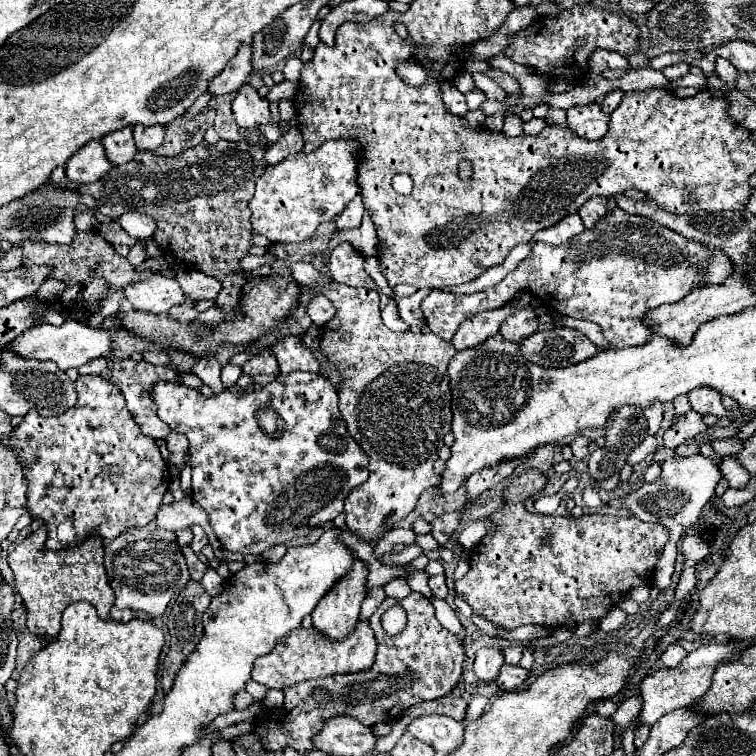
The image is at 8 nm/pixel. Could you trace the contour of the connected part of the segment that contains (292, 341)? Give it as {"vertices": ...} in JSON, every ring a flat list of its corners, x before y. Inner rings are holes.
{"vertices":[[294,336,280,338,272,346,272,352,274,352,274,356,276,356,278,364,280,364,282,374,290,374,294,370,306,370,306,372,326,376,326,372,322,370,320,362,314,358,312,352,308,352,308,348,302,346,300,338,294,338]]}

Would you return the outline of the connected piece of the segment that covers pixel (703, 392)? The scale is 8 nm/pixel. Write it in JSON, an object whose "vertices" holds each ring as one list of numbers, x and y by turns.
{"vertices":[[696,388,694,392,688,394,692,408,698,414,714,414,714,416,726,416,726,418,736,418,738,414,734,410,726,410,722,404,722,396,714,388]]}

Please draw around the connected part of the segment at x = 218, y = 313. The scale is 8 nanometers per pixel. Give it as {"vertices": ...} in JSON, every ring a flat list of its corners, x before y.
{"vertices":[[214,306,214,308,206,310,206,312,202,312,202,314,196,318,196,322,200,322,200,324,206,324,206,326,218,324,220,320,222,320,222,310,220,310,218,306]]}

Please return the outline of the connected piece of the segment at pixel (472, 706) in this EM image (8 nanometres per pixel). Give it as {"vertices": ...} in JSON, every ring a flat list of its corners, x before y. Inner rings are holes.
{"vertices":[[476,694,476,696,470,700,470,704,468,704,466,720,464,720,464,722,474,722,474,720,478,720,478,718,482,716,482,712,484,712,486,706,488,706,488,698]]}

